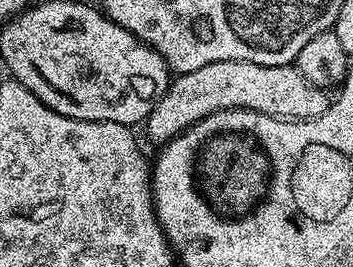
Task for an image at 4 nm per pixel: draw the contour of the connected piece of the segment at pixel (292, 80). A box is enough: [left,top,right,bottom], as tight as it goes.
[144,60,332,144]

